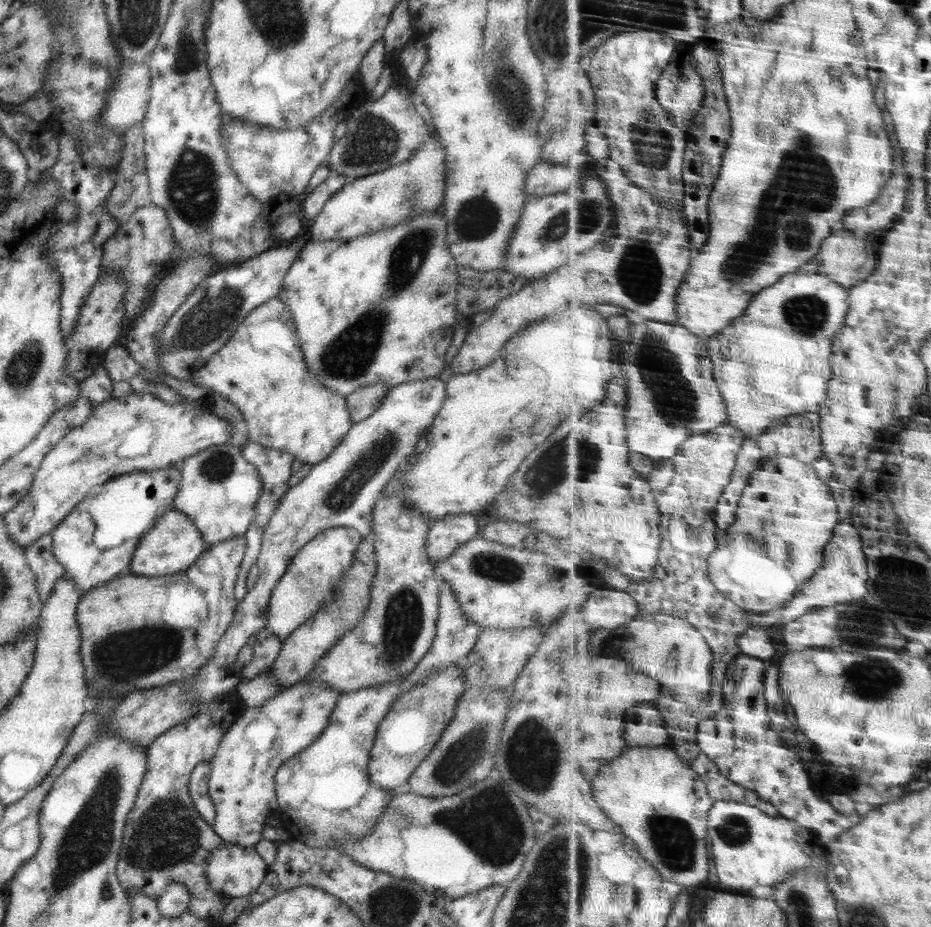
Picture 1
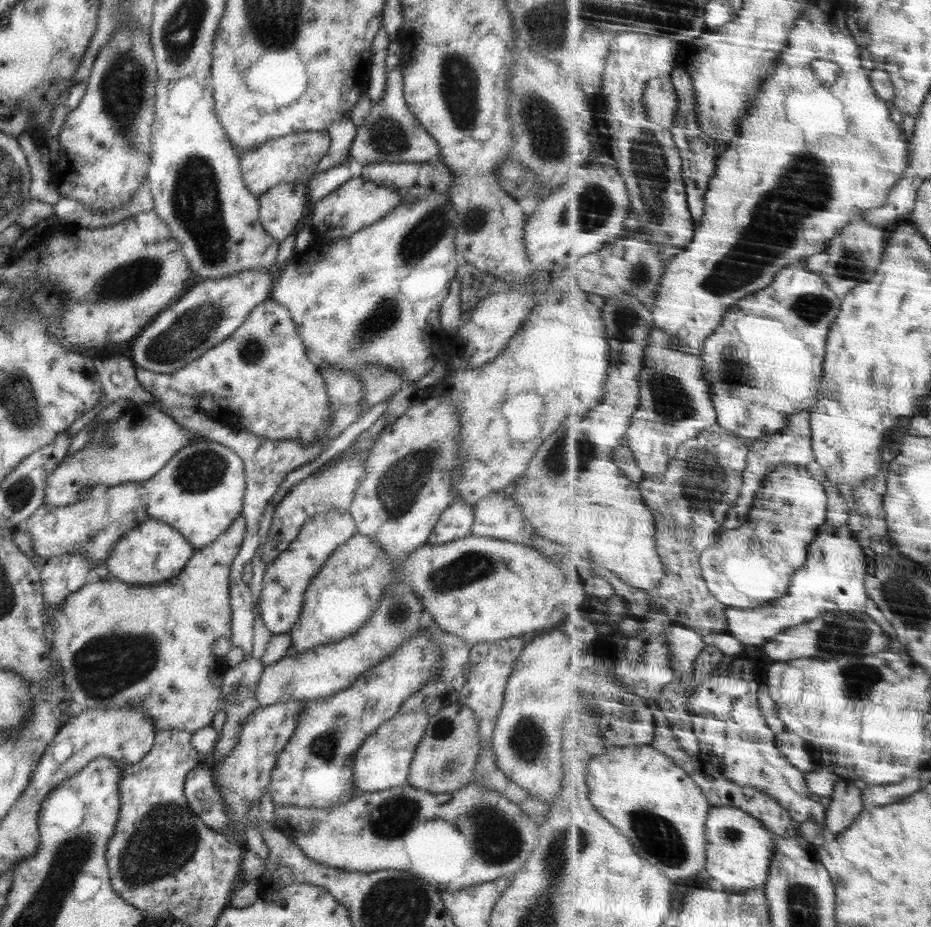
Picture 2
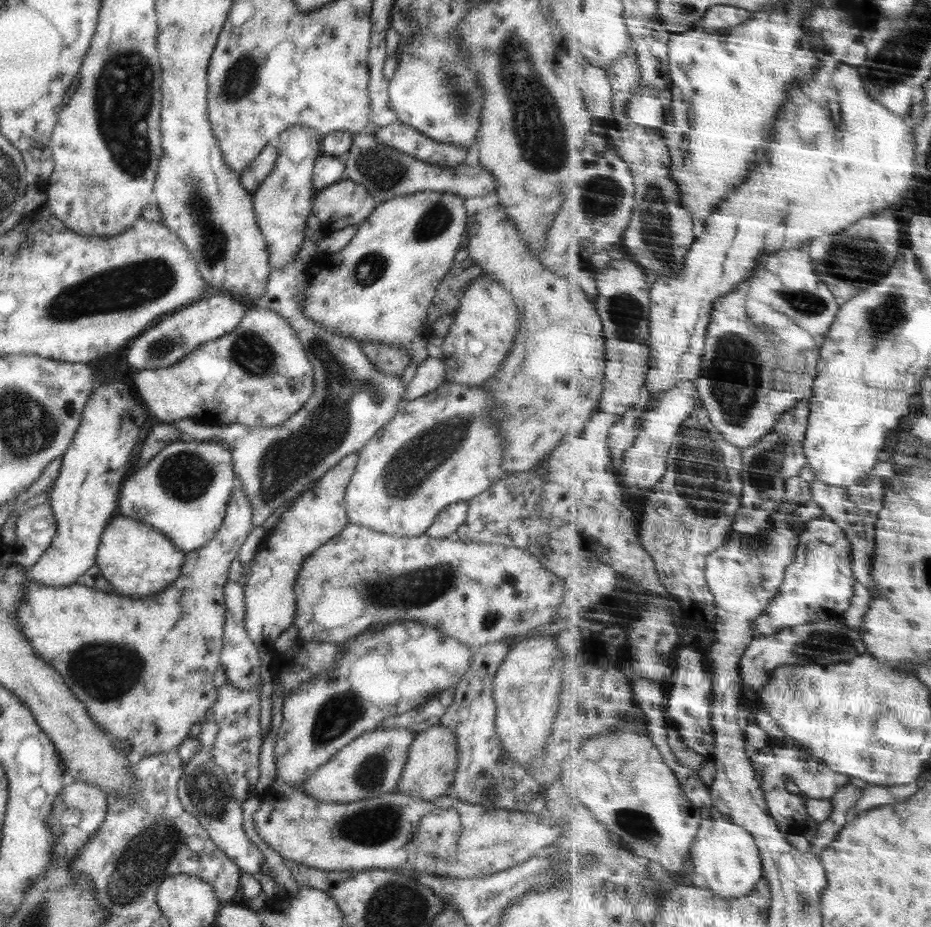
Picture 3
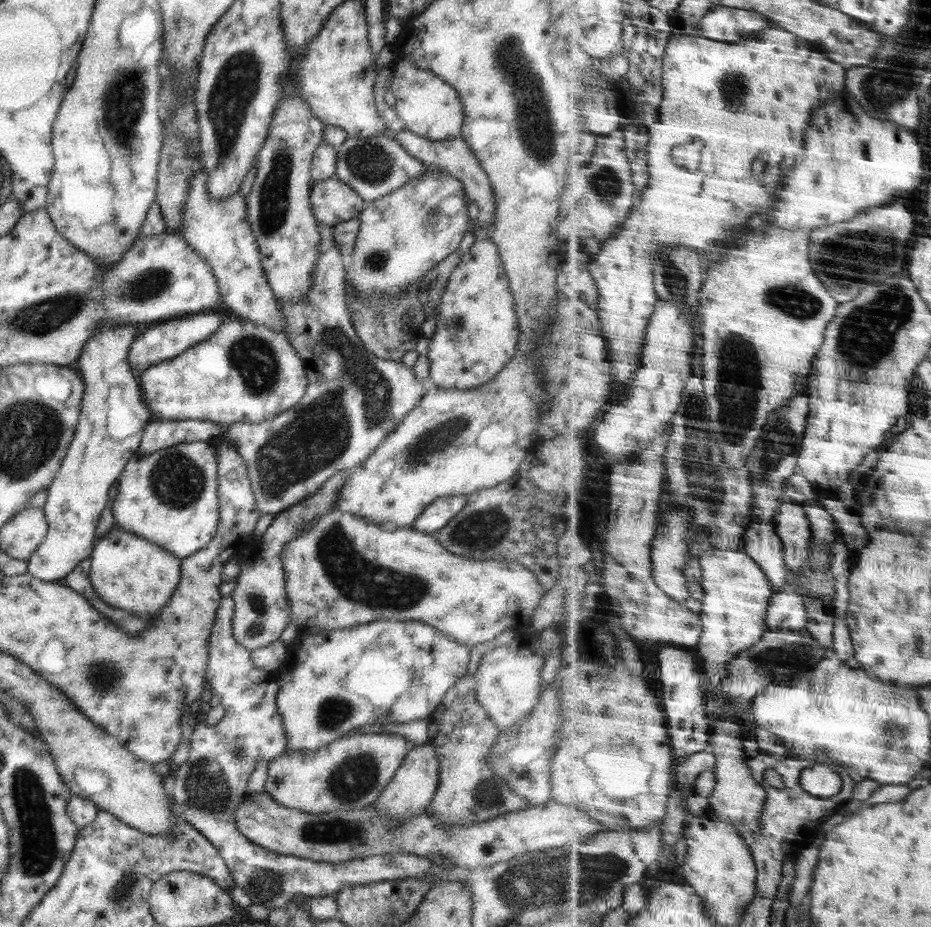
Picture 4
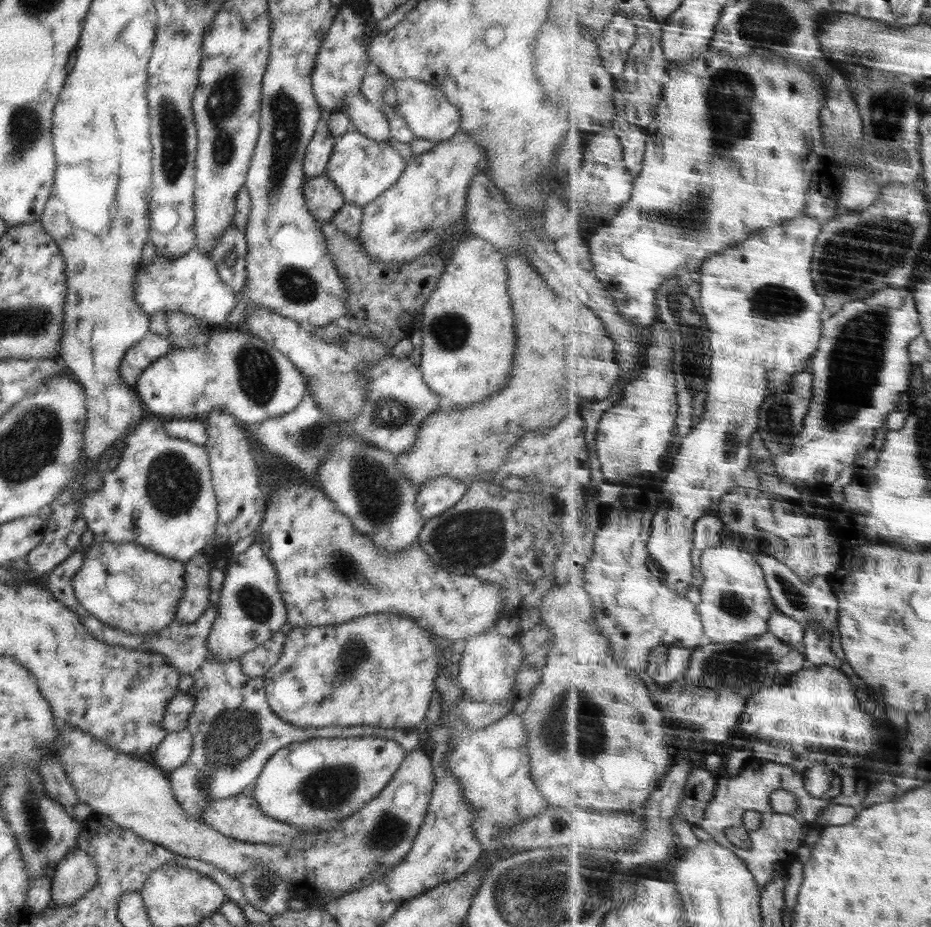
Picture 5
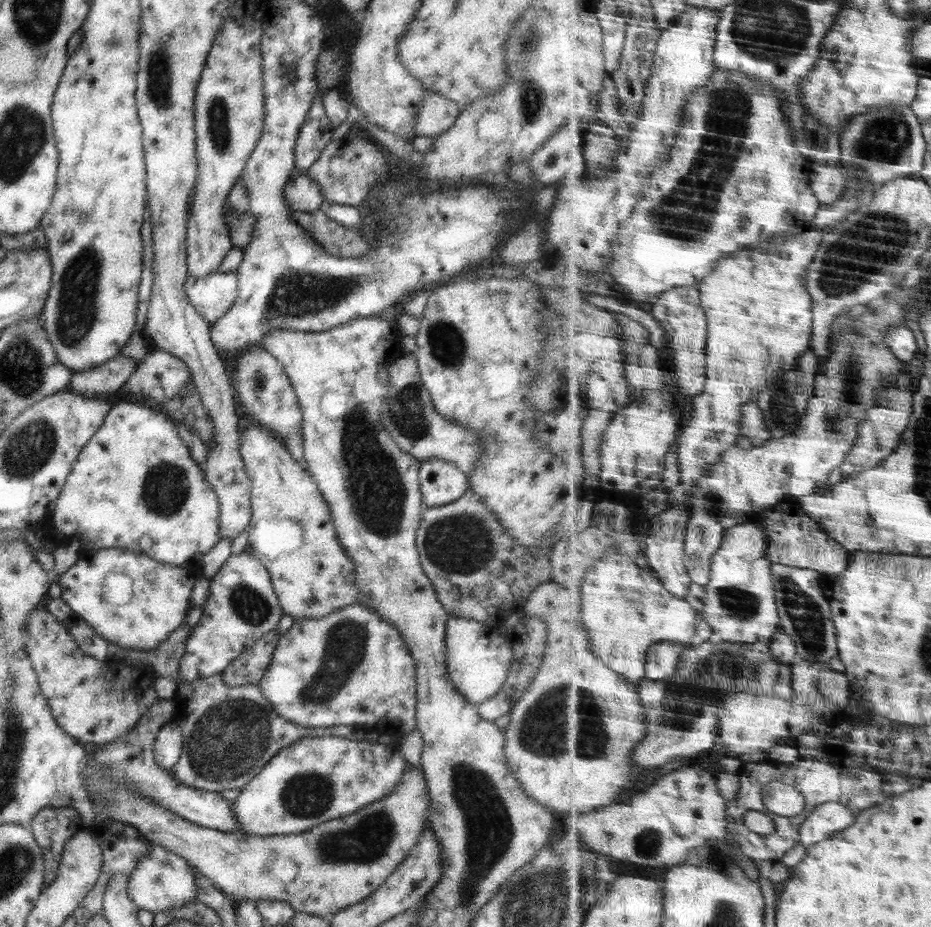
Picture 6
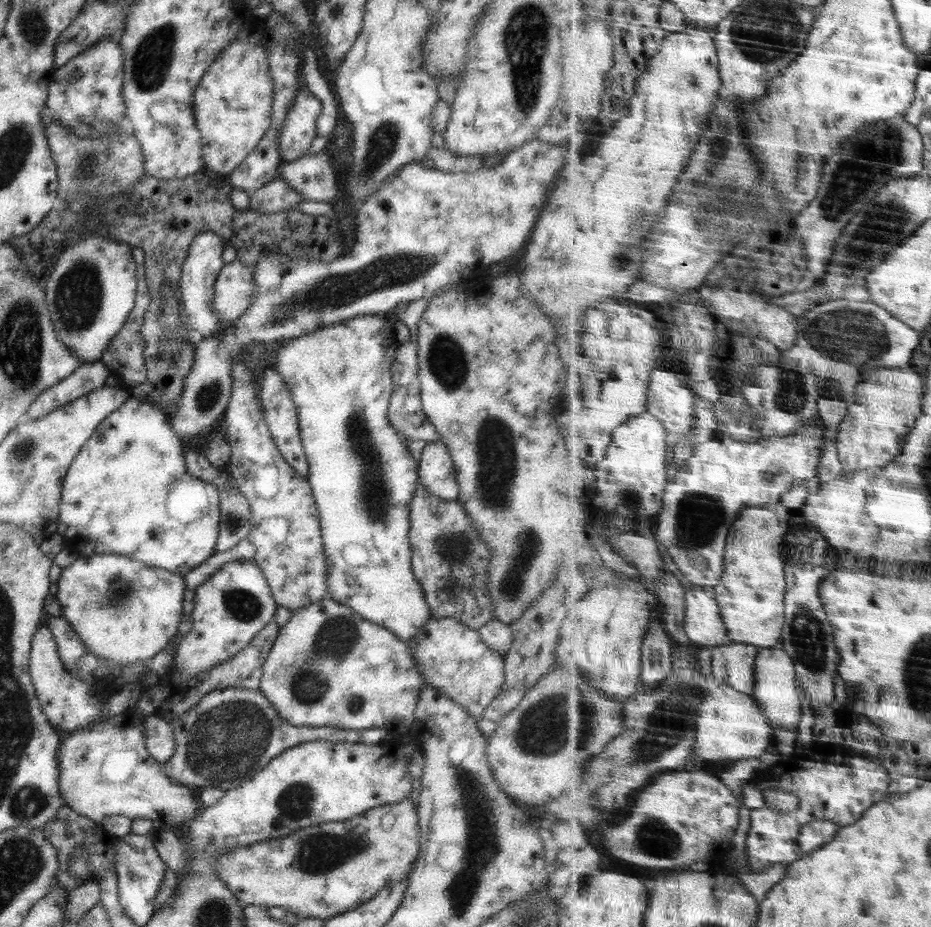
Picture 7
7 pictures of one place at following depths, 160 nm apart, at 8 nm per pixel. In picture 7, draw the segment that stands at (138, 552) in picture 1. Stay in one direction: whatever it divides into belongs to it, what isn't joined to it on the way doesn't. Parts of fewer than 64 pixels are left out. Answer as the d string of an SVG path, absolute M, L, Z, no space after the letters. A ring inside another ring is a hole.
M102 553L90 557L77 558L74 564L62 568L58 580L57 599L60 601L62 617L79 634L85 647L96 656L105 658L113 664L134 664L140 667L142 660L157 655L169 645L182 620L182 603L184 600L185 580L182 574L174 574L163 568L150 567L156 572L158 581L152 587L144 587L140 578L143 562L130 556Z

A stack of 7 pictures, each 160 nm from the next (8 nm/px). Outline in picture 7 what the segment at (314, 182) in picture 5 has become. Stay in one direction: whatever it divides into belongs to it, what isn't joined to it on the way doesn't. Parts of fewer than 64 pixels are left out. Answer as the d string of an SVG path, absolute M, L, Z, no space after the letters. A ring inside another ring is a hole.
M279 176L249 192L249 208L254 212L280 212L295 208L303 198Z

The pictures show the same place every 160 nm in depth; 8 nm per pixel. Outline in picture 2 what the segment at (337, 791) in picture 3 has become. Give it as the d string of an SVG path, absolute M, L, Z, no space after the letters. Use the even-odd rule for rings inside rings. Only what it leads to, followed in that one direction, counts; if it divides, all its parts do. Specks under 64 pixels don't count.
M414 710L408 714L398 712L364 740L356 756L349 761L353 763L352 779L359 794L386 791L408 784L410 763L414 759L418 742L426 734L430 718L432 715L428 715L425 710Z

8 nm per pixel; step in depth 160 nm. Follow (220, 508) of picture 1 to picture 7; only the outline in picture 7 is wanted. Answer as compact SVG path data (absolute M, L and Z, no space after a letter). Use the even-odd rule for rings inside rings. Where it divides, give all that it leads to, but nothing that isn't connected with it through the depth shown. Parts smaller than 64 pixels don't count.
M129 398L120 405L120 408L111 412L94 430L94 434L84 443L80 452L74 457L68 467L61 490L60 513L58 514L57 532L65 539L80 540L80 542L92 542L91 548L72 548L77 557L90 557L110 553L111 555L130 556L145 565L163 568L174 574L185 575L190 570L202 564L215 552L219 535L220 507L219 494L215 485L201 481L192 476L185 465L185 454L182 453L182 439L173 431L169 423L169 417L162 408L148 404L146 401Z

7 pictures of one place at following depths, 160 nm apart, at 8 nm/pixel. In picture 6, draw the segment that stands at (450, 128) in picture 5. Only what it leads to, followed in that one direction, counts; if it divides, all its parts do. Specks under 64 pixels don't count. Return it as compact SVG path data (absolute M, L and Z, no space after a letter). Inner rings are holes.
M428 91L423 92L423 99L415 122L415 134L436 137L447 131L456 122L462 107L444 95Z

